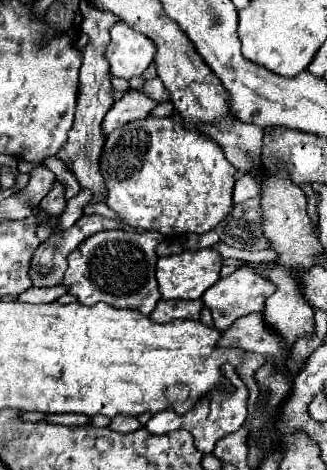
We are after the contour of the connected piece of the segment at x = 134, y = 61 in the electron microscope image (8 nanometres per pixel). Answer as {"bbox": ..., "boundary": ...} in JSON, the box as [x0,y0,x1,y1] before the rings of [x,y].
{"bbox":[105,21,155,79],"boundary":[[[117,21],[111,27],[111,41],[105,57],[111,65],[111,75],[131,79],[149,67],[155,57],[155,43],[127,27],[127,23]]]}

